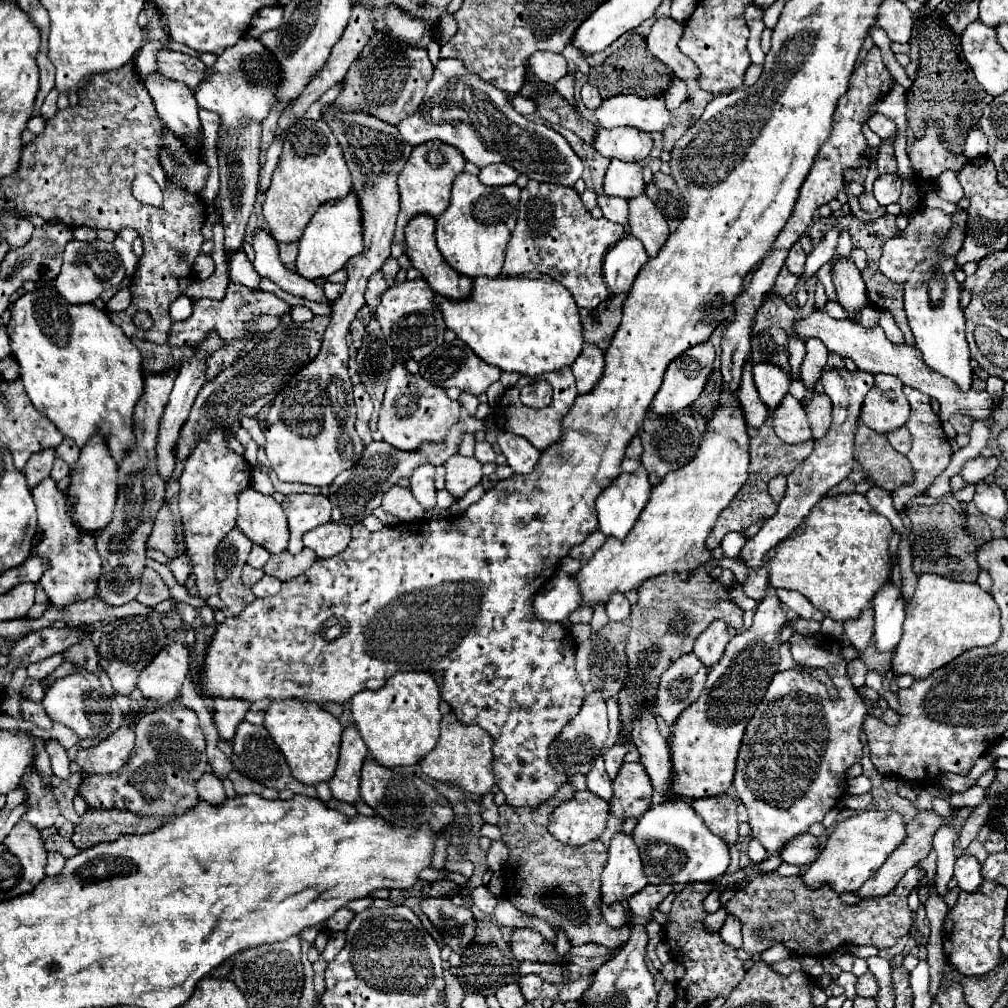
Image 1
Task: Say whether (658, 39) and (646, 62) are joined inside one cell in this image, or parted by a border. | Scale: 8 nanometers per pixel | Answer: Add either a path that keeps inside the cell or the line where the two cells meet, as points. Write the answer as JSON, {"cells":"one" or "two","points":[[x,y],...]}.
{"cells":"two","points":[[646,39],[646,45],[648,46],[649,52],[651,52],[651,54],[653,54],[655,58],[661,60],[661,62]]}

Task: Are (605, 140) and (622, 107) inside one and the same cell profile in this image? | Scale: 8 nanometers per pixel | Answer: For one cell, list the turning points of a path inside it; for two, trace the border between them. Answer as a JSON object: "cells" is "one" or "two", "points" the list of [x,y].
{"cells":"two","points":[[599,127],[606,129],[613,129],[616,127],[633,127],[638,128],[638,131],[652,133]]}

